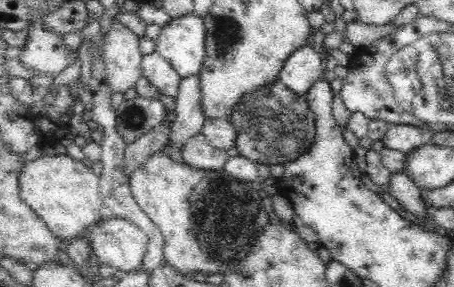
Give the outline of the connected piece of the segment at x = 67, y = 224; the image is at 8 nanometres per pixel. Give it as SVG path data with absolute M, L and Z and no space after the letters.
M41 155L39 159L28 162L20 172L19 195L55 236L67 242L80 235L89 225L103 220L106 207L99 184L100 175L96 175L86 162L73 160L66 155Z

